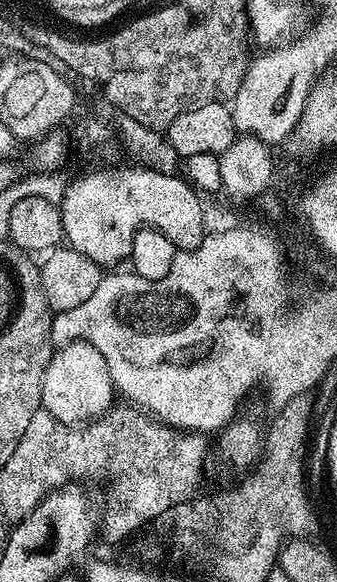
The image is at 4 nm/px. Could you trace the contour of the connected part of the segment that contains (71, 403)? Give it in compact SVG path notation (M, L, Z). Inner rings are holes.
M69 342L55 349L42 376L41 409L60 420L66 426L75 428L89 424L102 417L116 402L114 381L108 372L104 356L87 342Z

